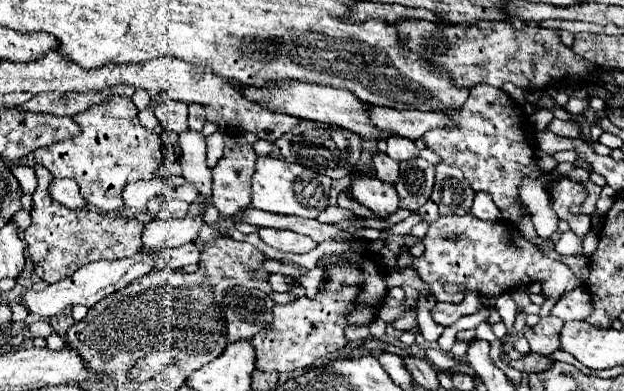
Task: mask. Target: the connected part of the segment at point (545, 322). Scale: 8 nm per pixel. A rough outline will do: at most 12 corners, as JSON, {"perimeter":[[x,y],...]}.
{"perimeter":[[542,317],[524,335],[530,351],[552,355],[560,343],[562,321]]}

